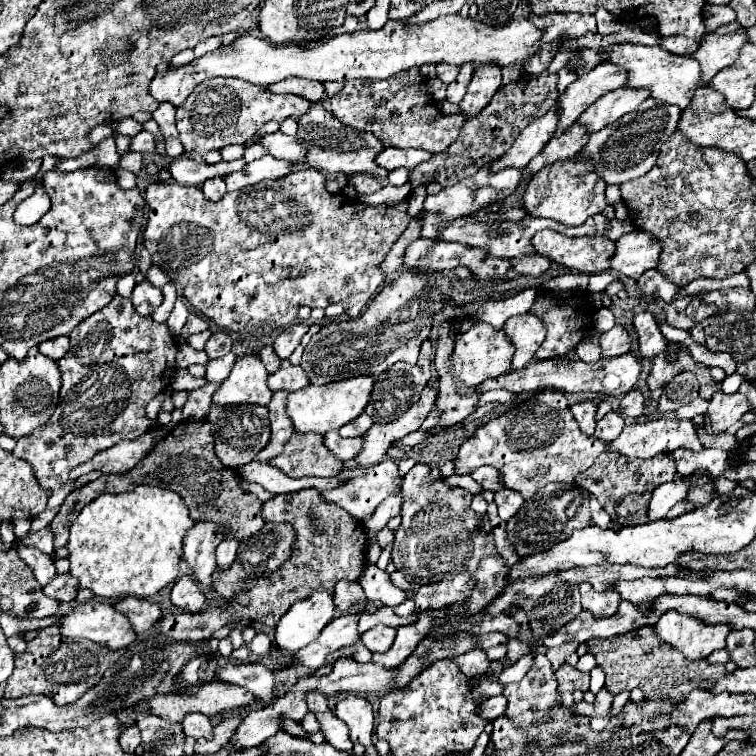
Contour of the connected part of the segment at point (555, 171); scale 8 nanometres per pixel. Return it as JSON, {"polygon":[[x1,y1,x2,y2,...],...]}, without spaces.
{"polygon":[[555,161,531,177,523,195,523,205,525,211,535,217,547,217,563,225,583,225,587,217,607,207,605,187,607,183,599,181,599,175,591,169,591,161]]}

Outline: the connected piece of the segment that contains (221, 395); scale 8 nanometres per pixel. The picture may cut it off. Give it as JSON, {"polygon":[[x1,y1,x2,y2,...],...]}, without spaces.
{"polygon":[[259,355,239,357,233,365,231,375,221,383,219,391,213,395,213,403,268,405,273,392,267,386,267,378,268,373]]}

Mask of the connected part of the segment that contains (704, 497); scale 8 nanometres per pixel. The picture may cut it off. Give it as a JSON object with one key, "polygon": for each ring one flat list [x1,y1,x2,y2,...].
{"polygon":[[691,475,691,477,685,477,685,479,689,479,693,483,693,487,691,487,689,495,685,497,685,501,699,503,701,507,707,505,711,501,711,495,713,495,713,489,715,489,711,477,709,475,705,475,705,477,693,477]]}

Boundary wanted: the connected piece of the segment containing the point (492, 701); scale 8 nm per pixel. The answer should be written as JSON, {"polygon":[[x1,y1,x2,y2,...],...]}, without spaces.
{"polygon":[[497,695,497,697,489,697,487,701,483,701,479,713,485,717,485,719,495,719,499,715,503,715,507,709,507,699,503,695]]}

